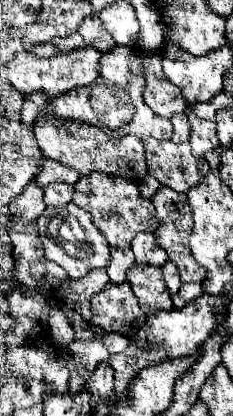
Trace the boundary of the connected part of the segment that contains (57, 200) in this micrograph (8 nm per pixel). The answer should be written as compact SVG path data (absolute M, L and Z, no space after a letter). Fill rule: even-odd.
M49 184L45 190L45 204L47 206L63 206L71 202L73 196L73 186L71 184Z

